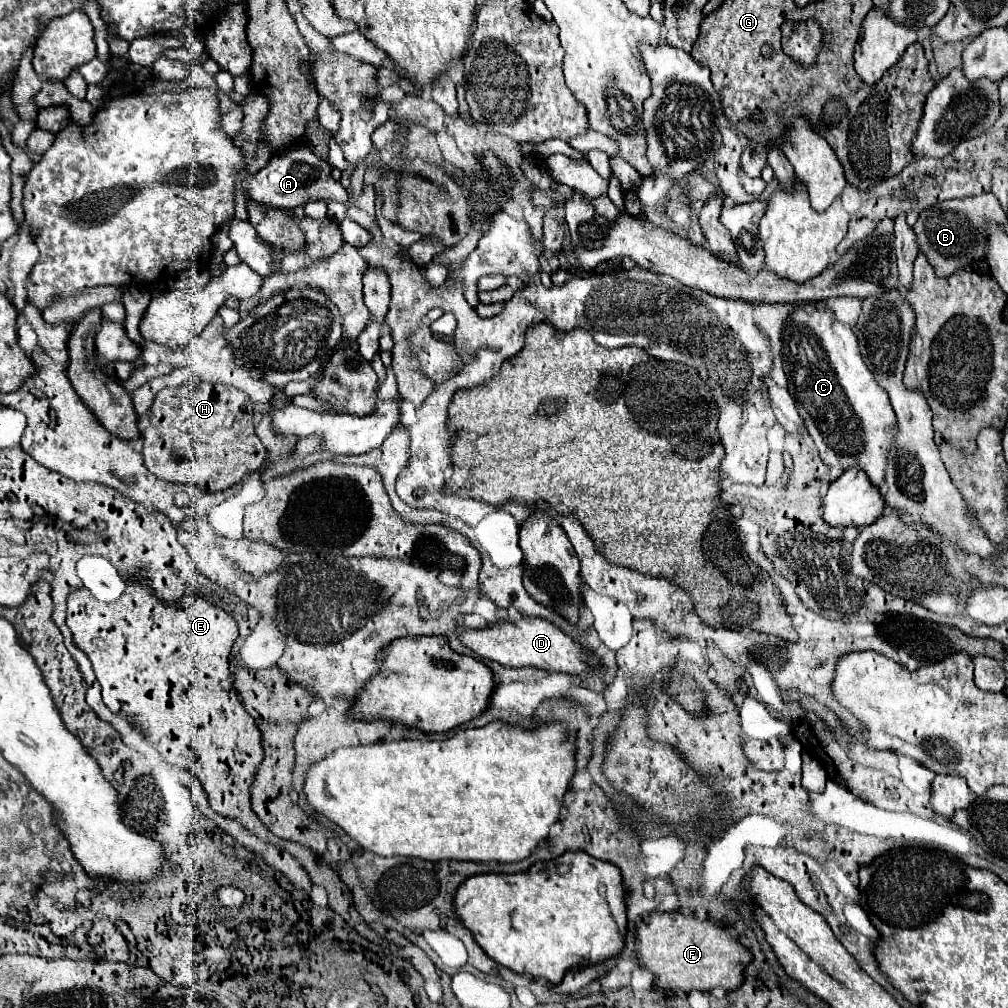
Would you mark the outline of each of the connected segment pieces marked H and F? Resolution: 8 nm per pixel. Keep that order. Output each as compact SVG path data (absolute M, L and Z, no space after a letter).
M192 384L162 390L152 408L144 438L144 464L160 480L192 484L204 492L220 492L260 470L266 448L254 430L250 398L220 384Z
M652 912L638 926L638 964L654 972L654 982L664 994L682 992L710 992L724 988L732 992L742 984L742 972L752 960L750 952L728 936L726 928L712 920L698 920L696 916L684 916L680 912Z

